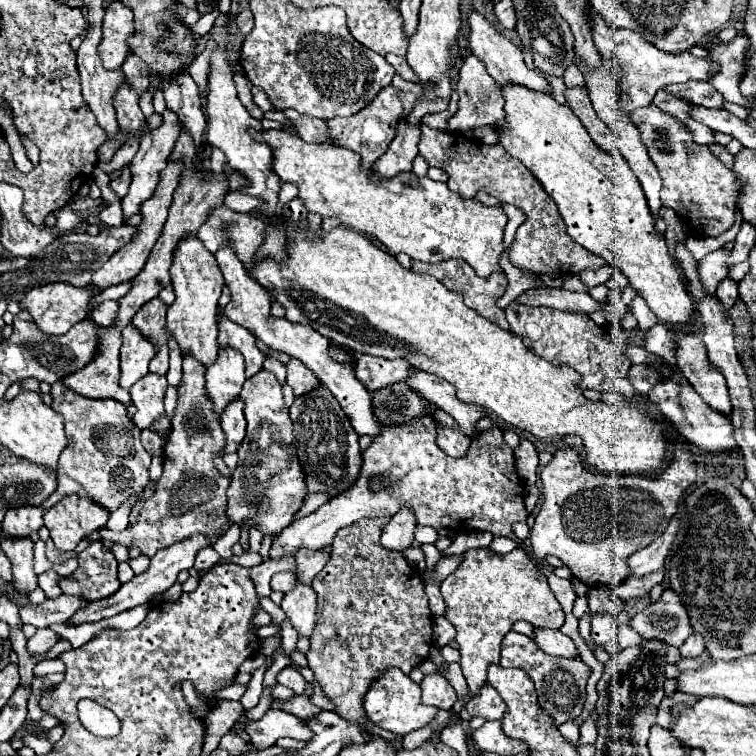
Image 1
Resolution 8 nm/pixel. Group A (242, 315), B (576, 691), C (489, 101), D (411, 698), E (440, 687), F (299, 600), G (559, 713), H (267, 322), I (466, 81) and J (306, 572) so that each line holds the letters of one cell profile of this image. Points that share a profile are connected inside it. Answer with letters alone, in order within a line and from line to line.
A H
B G
C I
D
E
F
J

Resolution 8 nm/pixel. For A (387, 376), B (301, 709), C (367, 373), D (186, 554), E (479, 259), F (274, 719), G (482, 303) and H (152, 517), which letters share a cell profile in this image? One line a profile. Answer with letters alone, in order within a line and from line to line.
A C
B
D
E
F
G
H

